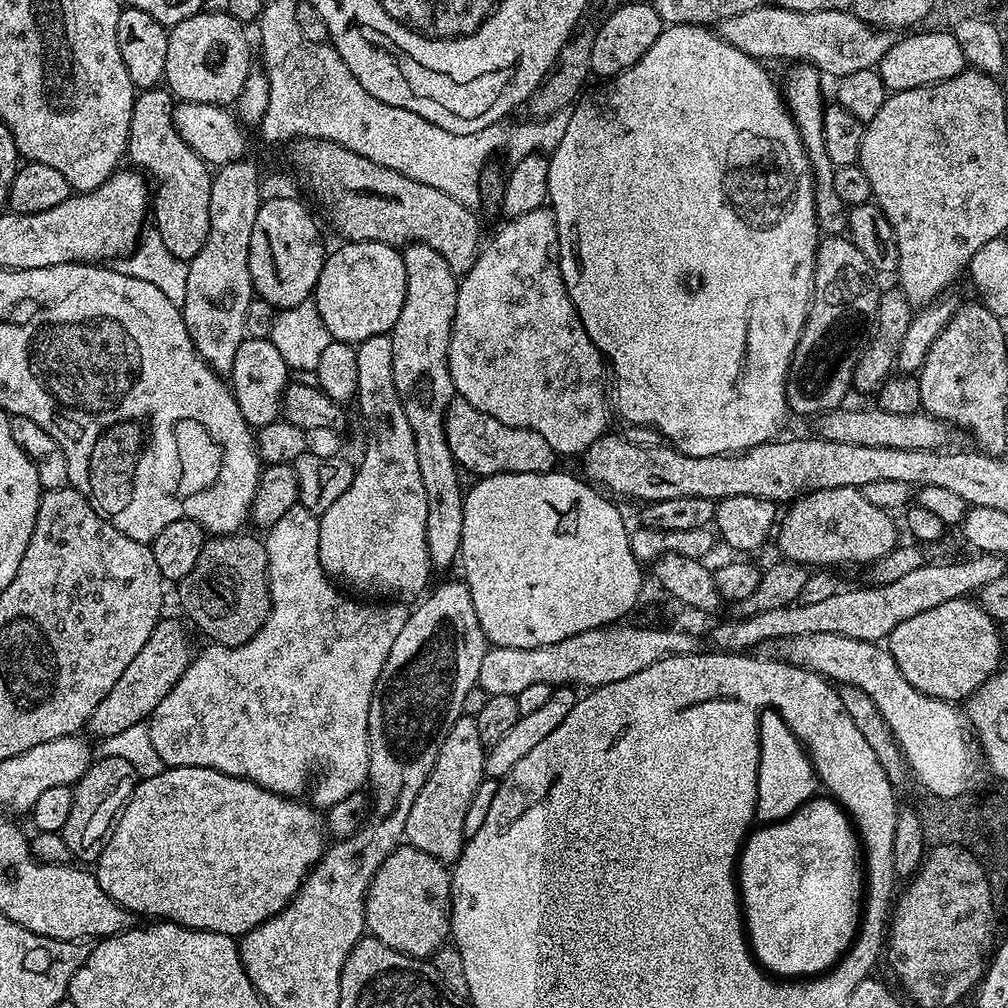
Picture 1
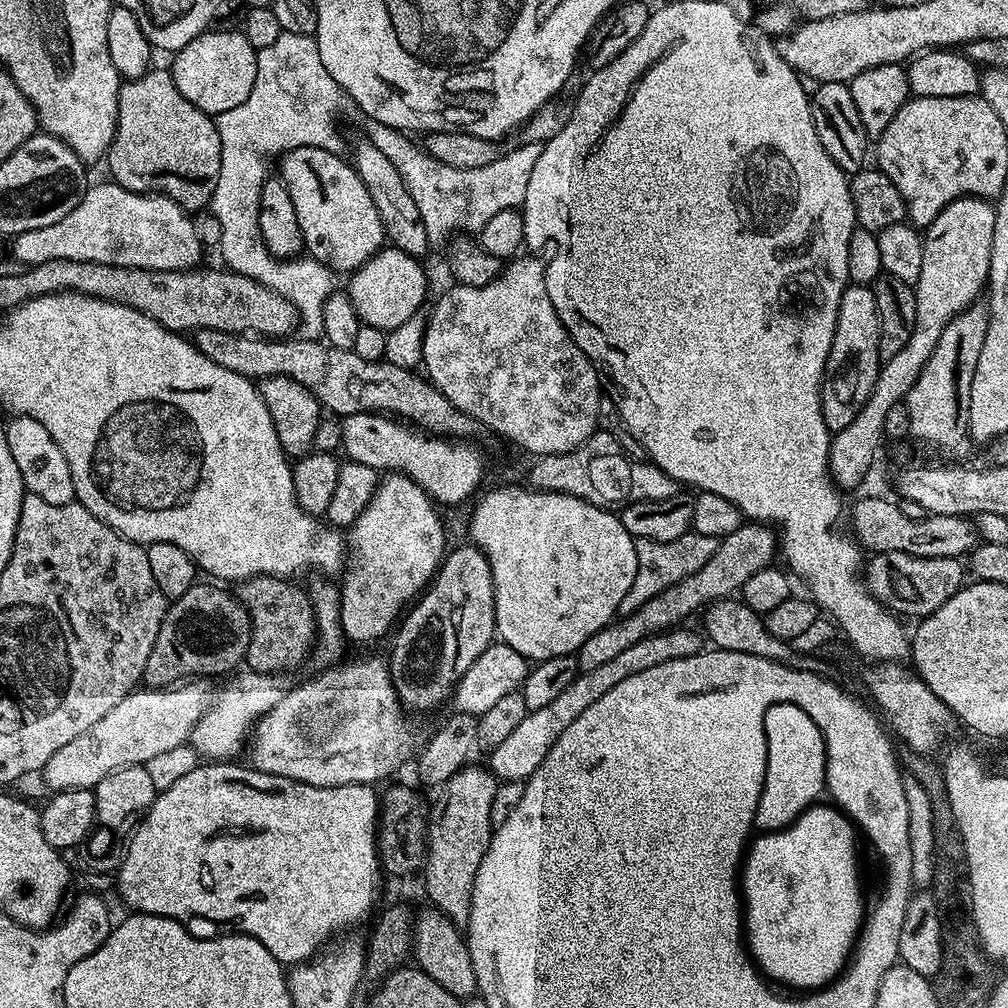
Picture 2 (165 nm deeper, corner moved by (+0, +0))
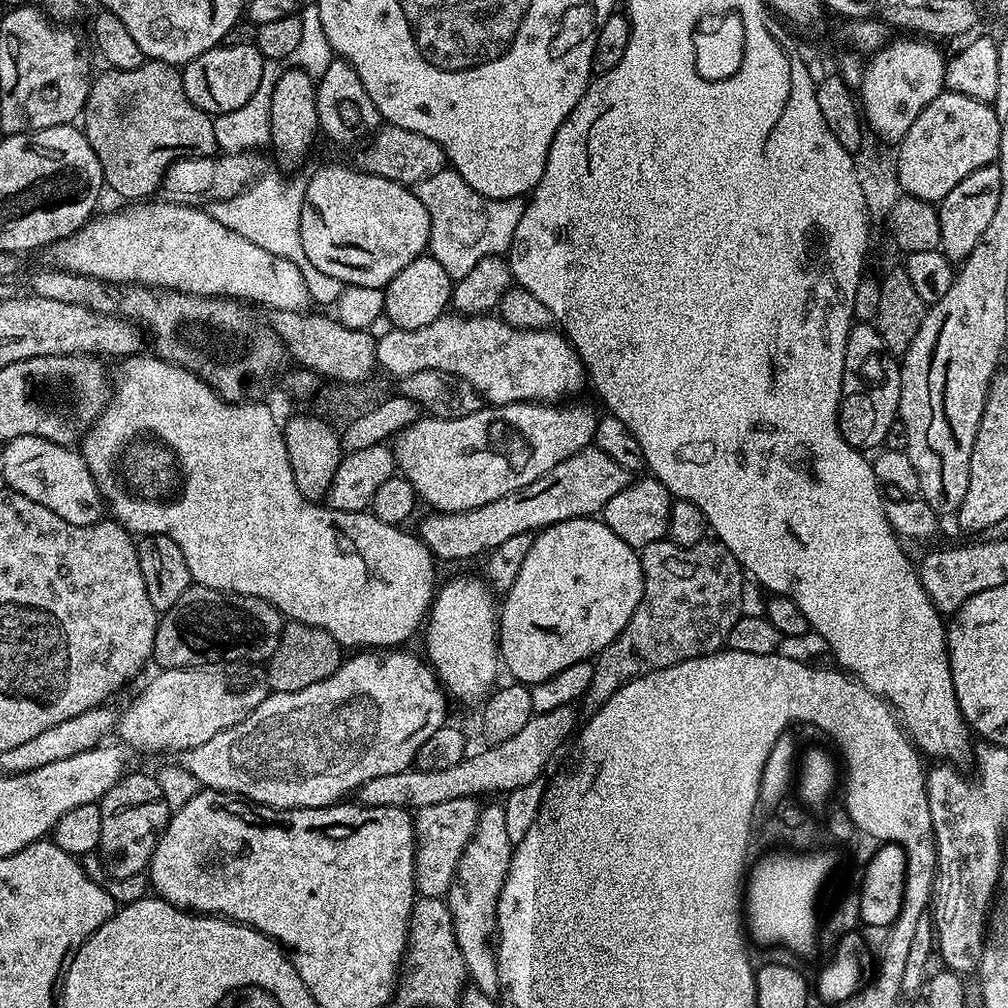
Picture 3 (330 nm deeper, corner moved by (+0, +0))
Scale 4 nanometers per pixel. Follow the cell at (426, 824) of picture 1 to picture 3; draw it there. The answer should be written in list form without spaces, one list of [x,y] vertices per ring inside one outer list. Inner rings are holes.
[[[497,803],[485,807],[480,814],[474,834],[458,862],[456,877],[447,894],[448,909],[454,922],[454,934],[458,938],[458,950],[466,962],[471,987],[482,990],[482,994],[499,997],[500,979],[498,962],[494,951],[496,932],[496,907],[506,874],[510,870],[513,845],[506,835],[506,814]]]

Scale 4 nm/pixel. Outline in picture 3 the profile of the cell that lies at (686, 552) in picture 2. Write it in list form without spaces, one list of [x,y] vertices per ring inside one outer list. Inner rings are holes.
[[[665,538],[658,542],[650,542],[645,548],[639,549],[640,565],[644,571],[642,602],[638,602],[638,610],[634,610],[622,634],[618,634],[615,642],[606,646],[604,651],[595,657],[596,673],[582,701],[585,713],[597,712],[623,684],[635,676],[662,670],[666,666],[674,666],[678,662],[686,662],[699,656],[711,656],[725,647],[730,626],[734,626],[734,622],[738,622],[742,614],[740,584],[734,582],[728,588],[728,596],[724,593],[723,586],[716,581],[716,571],[720,568],[720,556],[722,557],[721,549],[716,548],[710,549],[709,552],[700,552],[699,547],[680,548],[673,540]]]

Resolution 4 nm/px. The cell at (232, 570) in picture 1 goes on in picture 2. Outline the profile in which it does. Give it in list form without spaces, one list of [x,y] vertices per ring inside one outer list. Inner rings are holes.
[[[251,576],[239,585],[238,599],[252,619],[246,664],[253,672],[280,674],[283,668],[294,667],[303,658],[312,636],[314,640],[317,626],[312,597],[292,583],[296,582],[283,576]]]

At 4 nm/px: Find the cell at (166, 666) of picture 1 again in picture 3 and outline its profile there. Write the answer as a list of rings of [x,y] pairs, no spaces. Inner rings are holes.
[[[196,584],[188,588],[186,594],[182,594],[180,603],[175,604],[169,612],[159,617],[154,634],[152,660],[160,663],[161,669],[198,668],[201,670],[208,670],[213,666],[228,666],[224,664],[236,664],[239,660],[267,662],[274,654],[274,650],[278,650],[278,642],[284,633],[285,623],[285,617],[280,615],[280,611],[269,600],[223,592]]]

